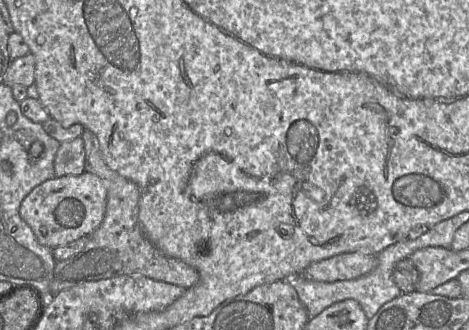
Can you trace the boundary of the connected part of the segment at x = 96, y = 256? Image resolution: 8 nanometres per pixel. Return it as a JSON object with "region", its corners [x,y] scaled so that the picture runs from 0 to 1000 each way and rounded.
{"region":[[[179,391],[173,418],[179,427],[181,448],[181,518],[209,533],[226,555],[226,642],[215,682],[188,715],[190,727],[173,764],[147,785],[119,794],[113,839],[104,861],[109,894],[117,897],[134,879],[143,879],[179,855],[211,852],[260,833],[305,833],[333,852],[348,852],[386,867],[392,876],[401,876],[420,861],[426,836],[416,812],[382,785],[354,776],[307,709],[294,664],[299,603],[299,576],[294,564],[230,506],[220,482],[209,418],[198,400]]]}

